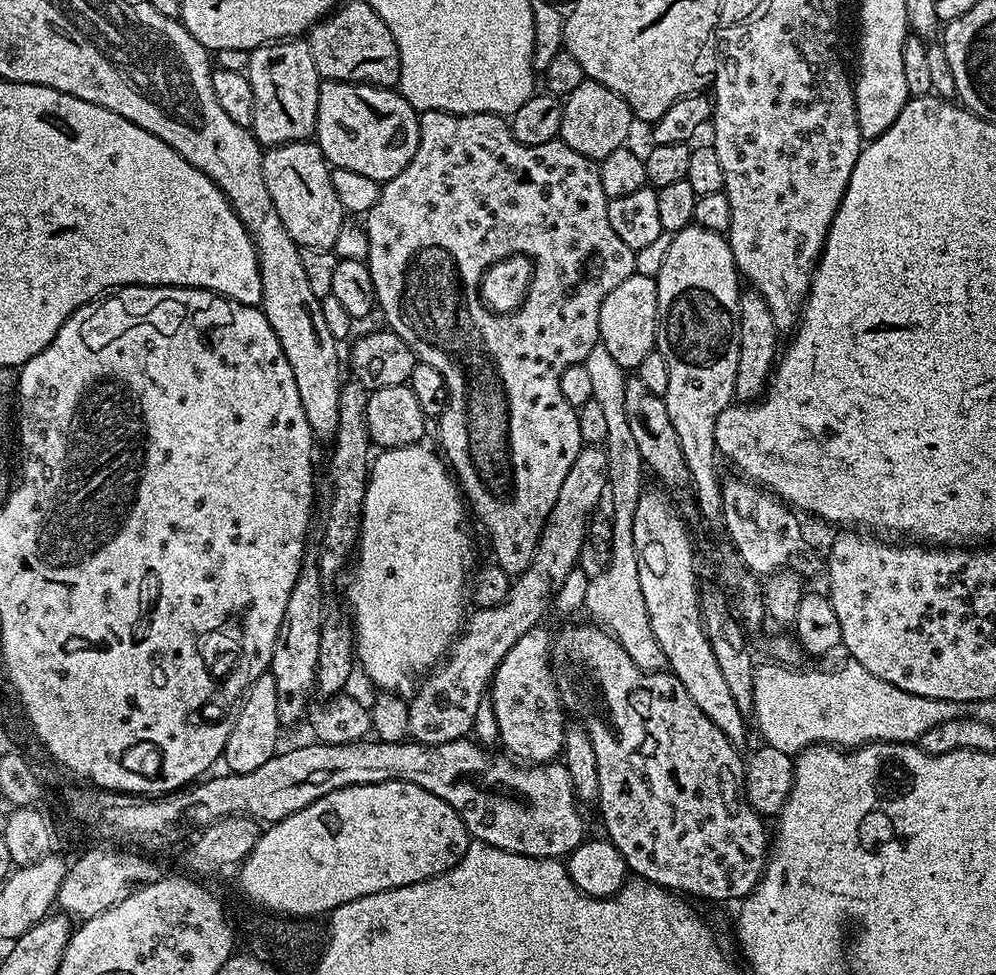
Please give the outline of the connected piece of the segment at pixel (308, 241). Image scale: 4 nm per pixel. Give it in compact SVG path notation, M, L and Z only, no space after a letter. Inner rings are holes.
M307 139L269 147L264 152L262 178L266 190L270 190L270 202L274 202L274 210L278 210L280 224L286 226L286 234L290 234L300 248L337 247L346 213L342 202L338 202L338 194L334 194L332 168L319 144Z

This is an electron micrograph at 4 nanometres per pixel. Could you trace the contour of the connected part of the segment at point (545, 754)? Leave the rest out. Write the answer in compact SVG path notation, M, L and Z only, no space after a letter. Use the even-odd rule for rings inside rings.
M544 626L530 629L501 659L490 683L492 716L496 719L496 732L504 743L503 751L528 766L555 761L564 750L566 709L552 674L553 643L553 633L548 633Z

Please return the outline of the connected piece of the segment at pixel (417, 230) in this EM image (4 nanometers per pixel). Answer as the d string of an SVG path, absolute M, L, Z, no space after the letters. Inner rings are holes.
M421 112L420 141L418 150L414 150L414 158L394 178L383 181L380 196L366 213L364 228L368 231L368 256L366 263L370 270L370 278L374 278L376 303L379 311L384 311L384 320L387 327L410 350L414 350L417 361L429 364L444 379L446 399L443 403L443 412L438 416L440 422L440 444L442 456L450 465L461 492L464 494L467 507L471 515L476 516L484 523L488 536L492 539L492 552L496 555L495 563L502 571L509 574L519 574L528 568L532 556L536 552L541 532L548 520L555 499L570 471L574 460L582 447L578 434L578 418L576 409L562 398L562 370L575 364L583 364L586 354L594 350L600 338L600 311L602 302L618 282L626 282L626 278L634 275L636 270L636 253L618 234L614 234L614 226L610 226L608 217L608 195L602 190L602 178L597 161L578 154L578 150L570 150L564 141L557 138L546 142L542 146L526 146L514 138L509 121L503 116L486 114L470 114L469 116L455 116L453 112ZM508 256L528 256L532 260L532 280L529 283L528 293L520 307L507 314L482 309L480 295L480 282L492 264Z

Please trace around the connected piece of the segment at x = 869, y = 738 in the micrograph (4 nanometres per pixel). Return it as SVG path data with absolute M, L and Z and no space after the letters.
M771 662L772 664L757 663L754 670L754 710L752 716L756 720L756 728L760 731L760 736L767 747L774 750L782 750L789 754L799 754L803 748L809 748L812 744L831 744L839 746L845 750L851 750L860 747L861 744L885 740L886 742L894 742L895 744L910 744L919 741L922 734L926 734L934 726L938 726L942 722L950 722L951 720L959 720L965 715L966 708L959 700L935 700L934 698L922 698L918 694L910 694L906 690L898 690L898 686L890 686L890 682L882 682L882 678L878 678L874 674L870 674L870 670L866 670L866 666L855 662L847 662L841 668L828 668L825 672L819 672L818 669L812 668L809 672L803 672L800 666L789 666L779 662Z

